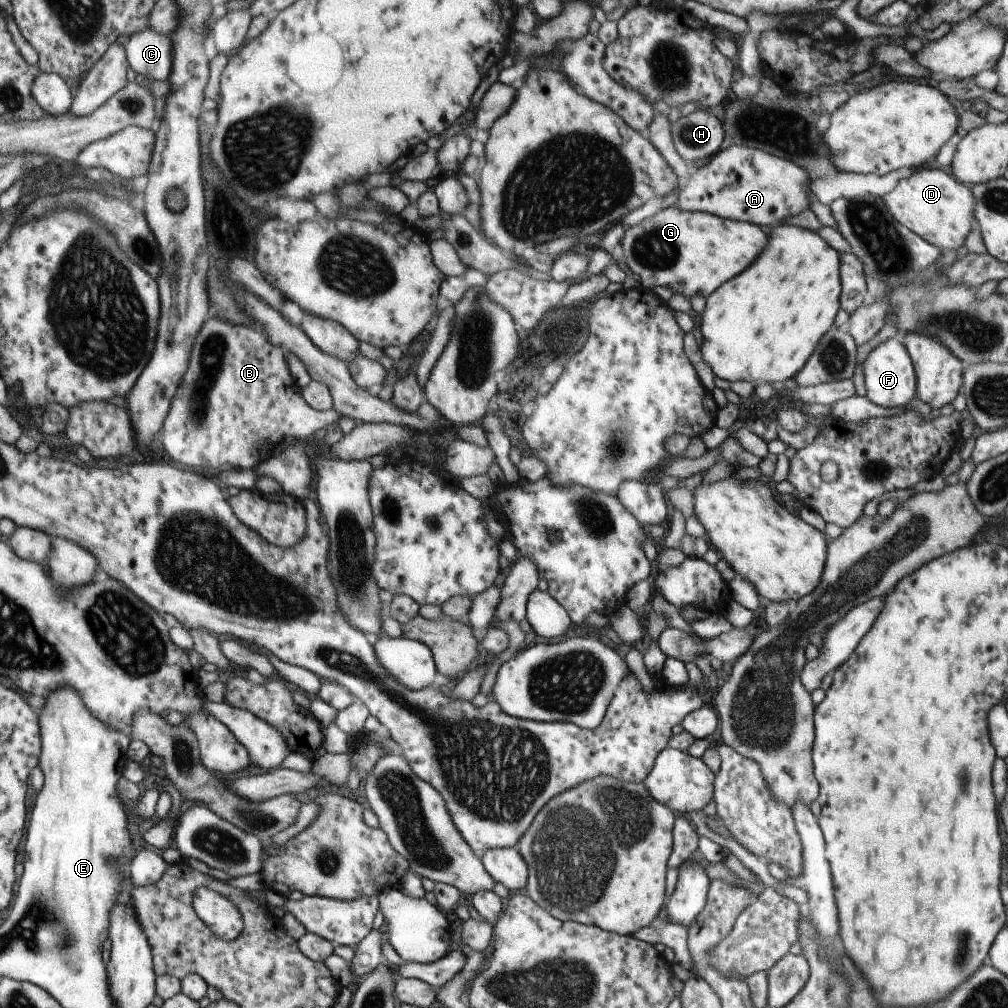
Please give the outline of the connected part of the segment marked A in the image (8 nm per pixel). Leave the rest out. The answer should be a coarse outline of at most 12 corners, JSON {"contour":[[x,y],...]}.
{"contour":[[721,148],[676,205],[756,226],[810,209],[808,172]]}

